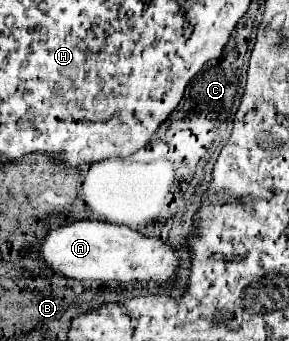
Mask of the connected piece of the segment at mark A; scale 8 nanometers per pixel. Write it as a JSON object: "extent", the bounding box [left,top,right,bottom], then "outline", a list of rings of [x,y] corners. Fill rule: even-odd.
{"extent":[39,219,179,285],"outline":[[[81,219],[49,229],[49,233],[41,239],[39,259],[55,273],[77,281],[117,279],[125,283],[153,281],[157,285],[173,281],[175,269],[179,265],[177,253],[169,243],[155,237],[143,237],[141,233],[123,225],[97,219]]]}

